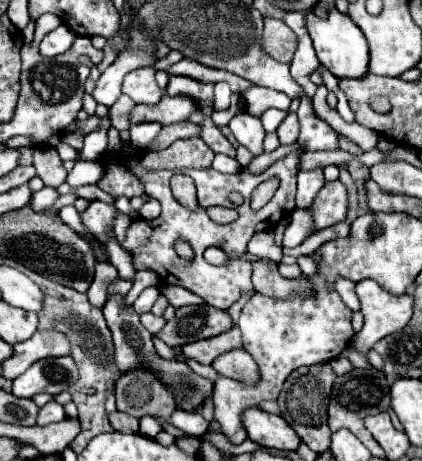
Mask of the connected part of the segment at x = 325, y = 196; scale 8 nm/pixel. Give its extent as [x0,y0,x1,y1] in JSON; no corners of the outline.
[309,179,349,233]

